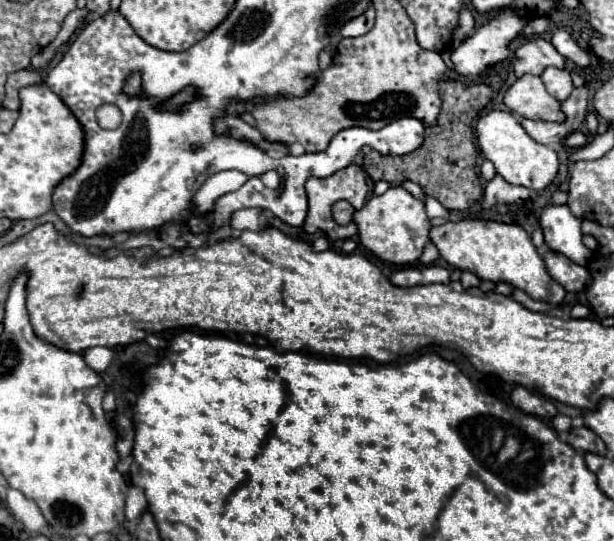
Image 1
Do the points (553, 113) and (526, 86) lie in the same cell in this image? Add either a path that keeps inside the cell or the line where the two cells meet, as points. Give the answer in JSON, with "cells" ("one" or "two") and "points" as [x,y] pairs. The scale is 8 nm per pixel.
{"cells":"one","points":[[530,94]]}

